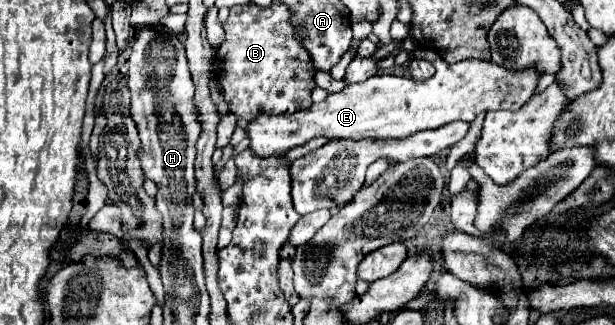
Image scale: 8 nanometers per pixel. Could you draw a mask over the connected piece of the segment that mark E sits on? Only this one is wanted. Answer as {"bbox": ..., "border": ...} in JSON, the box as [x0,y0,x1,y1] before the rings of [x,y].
{"bbox":[248,50,540,158],"border":[[[424,50],[422,58],[430,58],[432,66],[436,68],[436,74],[430,80],[424,82],[414,82],[412,78],[406,76],[392,76],[392,74],[378,74],[368,78],[362,84],[350,84],[338,94],[330,94],[324,102],[312,104],[306,110],[298,110],[292,116],[266,116],[260,114],[254,122],[250,122],[248,128],[248,138],[250,138],[250,148],[254,154],[268,158],[280,152],[288,152],[296,146],[302,146],[304,142],[326,136],[326,138],[350,138],[350,140],[362,140],[362,138],[408,138],[420,130],[430,130],[430,128],[440,128],[444,124],[450,124],[454,120],[464,120],[472,122],[478,114],[490,112],[490,110],[518,110],[522,104],[530,100],[534,94],[536,82],[540,74],[534,68],[528,68],[524,72],[514,72],[504,66],[496,66],[492,62],[482,62],[482,60],[462,60],[456,64],[446,64],[436,52]]]}

